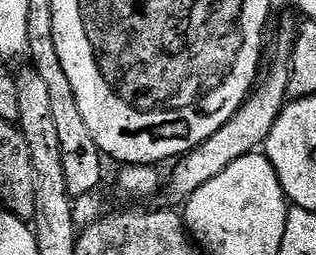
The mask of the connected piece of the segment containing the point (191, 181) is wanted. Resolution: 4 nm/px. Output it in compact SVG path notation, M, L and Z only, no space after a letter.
M286 19L278 27L278 44L274 47L274 60L270 63L270 72L263 74L259 78L254 90L249 98L243 103L242 108L237 111L232 118L208 141L204 141L200 146L193 147L187 155L181 156L173 164L174 172L170 175L170 199L174 205L185 204L186 200L200 189L200 185L208 185L212 177L220 177L232 161L240 161L240 157L253 155L265 144L267 137L272 133L273 126L276 125L282 110L288 104L286 94L288 93L288 77L290 76L290 58L294 42L298 36L299 24Z

